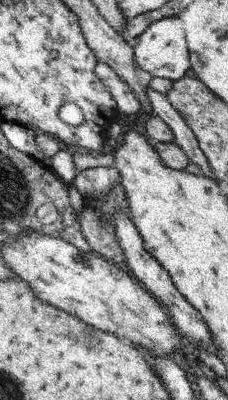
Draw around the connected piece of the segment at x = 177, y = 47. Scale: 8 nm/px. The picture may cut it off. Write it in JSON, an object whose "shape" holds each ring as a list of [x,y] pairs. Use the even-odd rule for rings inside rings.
{"shape":[[[171,16],[153,22],[140,36],[139,45],[134,47],[136,64],[153,77],[172,81],[185,77],[191,67],[190,53],[186,41],[185,25],[179,16]]]}

